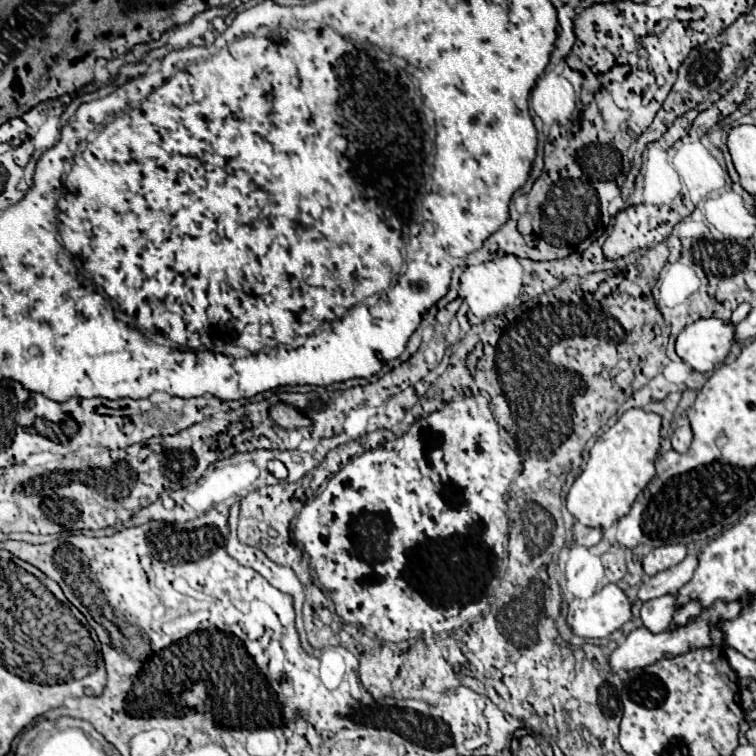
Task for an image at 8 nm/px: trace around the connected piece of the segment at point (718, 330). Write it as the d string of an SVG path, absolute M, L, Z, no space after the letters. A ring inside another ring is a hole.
M698 319L676 339L676 353L698 373L714 371L732 347L732 331L734 325L722 319Z

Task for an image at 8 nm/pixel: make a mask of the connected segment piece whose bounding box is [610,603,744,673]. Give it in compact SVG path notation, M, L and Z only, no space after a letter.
M716 603L716 607L708 609L708 611L702 611L702 615L698 619L690 619L686 627L678 627L676 631L664 631L660 635L652 635L646 627L640 627L640 629L634 629L624 641L618 643L618 647L614 649L614 653L610 655L610 669L614 673L618 671L632 671L636 667L644 667L644 665L652 665L656 663L658 659L664 659L664 657L676 657L684 651L690 651L690 649L696 649L696 647L706 647L706 645L722 645L722 635L720 635L720 629L716 627L716 619L734 619L738 613L740 613L740 607L744 603Z

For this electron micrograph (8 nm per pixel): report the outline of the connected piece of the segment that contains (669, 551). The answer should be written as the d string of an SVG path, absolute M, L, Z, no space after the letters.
M664 545L664 547L652 549L644 557L642 567L644 567L646 575L656 575L660 571L666 571L666 569L678 565L684 557L686 557L686 547L684 545Z

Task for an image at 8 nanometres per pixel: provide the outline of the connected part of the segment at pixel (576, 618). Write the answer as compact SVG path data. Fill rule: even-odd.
M610 583L602 591L594 593L584 603L574 599L568 605L566 623L570 631L584 639L608 637L618 631L630 619L630 601L624 591Z

